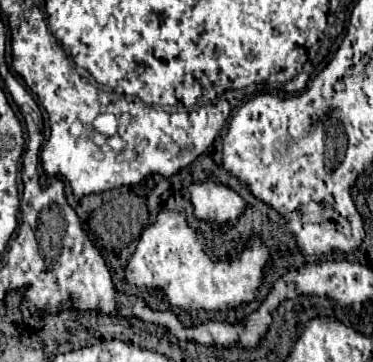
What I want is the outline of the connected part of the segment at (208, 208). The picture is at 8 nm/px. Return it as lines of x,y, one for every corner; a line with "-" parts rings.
211,179
205,183
193,183
187,189
185,197
191,199
197,217
217,221
221,225
225,225
225,221
235,219
245,209
245,201
235,191

